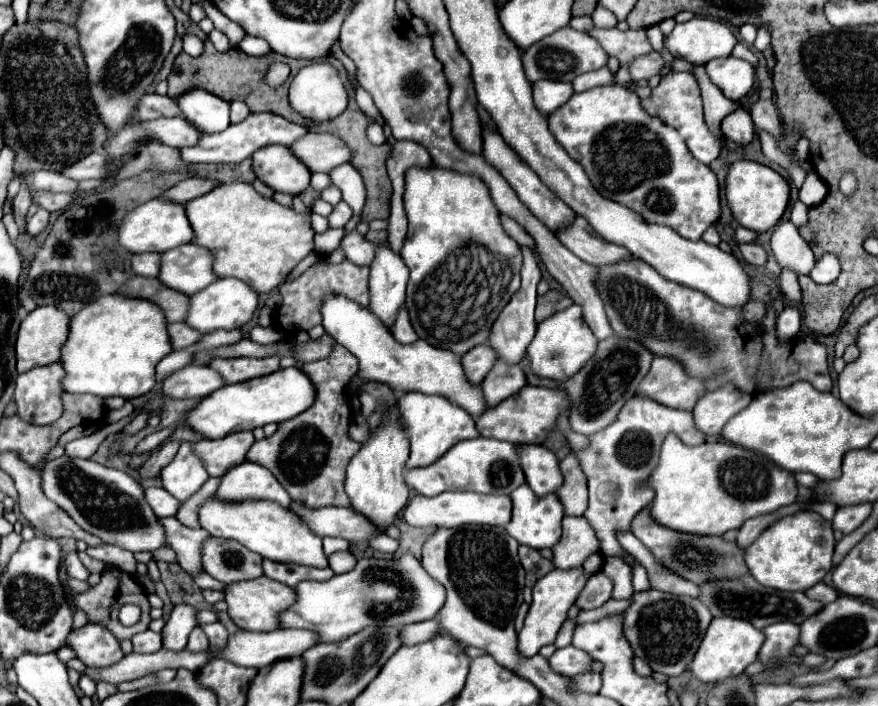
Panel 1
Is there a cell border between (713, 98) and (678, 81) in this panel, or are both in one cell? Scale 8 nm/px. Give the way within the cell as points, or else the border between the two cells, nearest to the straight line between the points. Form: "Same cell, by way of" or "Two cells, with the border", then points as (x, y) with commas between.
Two cells, with the border (691, 72), (700, 87), (707, 125), (713, 133), (721, 135)

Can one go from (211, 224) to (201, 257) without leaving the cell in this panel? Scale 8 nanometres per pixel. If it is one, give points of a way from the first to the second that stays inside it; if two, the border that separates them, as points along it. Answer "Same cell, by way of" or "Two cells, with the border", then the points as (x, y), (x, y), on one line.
Two cells, with the border (194, 241), (196, 244), (204, 245), (206, 248), (211, 249), (214, 253), (215, 265), (213, 267), (219, 278)

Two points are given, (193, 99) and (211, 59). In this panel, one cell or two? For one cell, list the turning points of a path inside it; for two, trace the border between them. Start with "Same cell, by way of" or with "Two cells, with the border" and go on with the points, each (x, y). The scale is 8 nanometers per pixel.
Two cells, with the border (177, 99), (180, 94), (192, 88), (203, 88), (230, 103)

